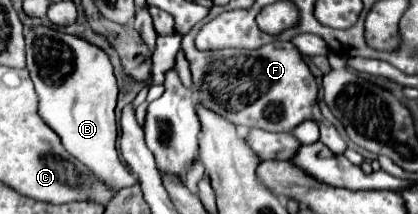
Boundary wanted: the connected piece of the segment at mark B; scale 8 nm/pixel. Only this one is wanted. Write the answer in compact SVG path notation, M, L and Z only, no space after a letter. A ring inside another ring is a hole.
M37 25L25 29L25 55L27 55L27 71L35 83L35 91L39 95L39 115L43 121L61 137L63 147L81 163L85 163L99 179L107 185L123 189L139 179L129 173L117 153L117 121L115 121L115 103L117 103L117 81L113 75L113 65L103 49L97 45L77 37L57 31L55 27Z

